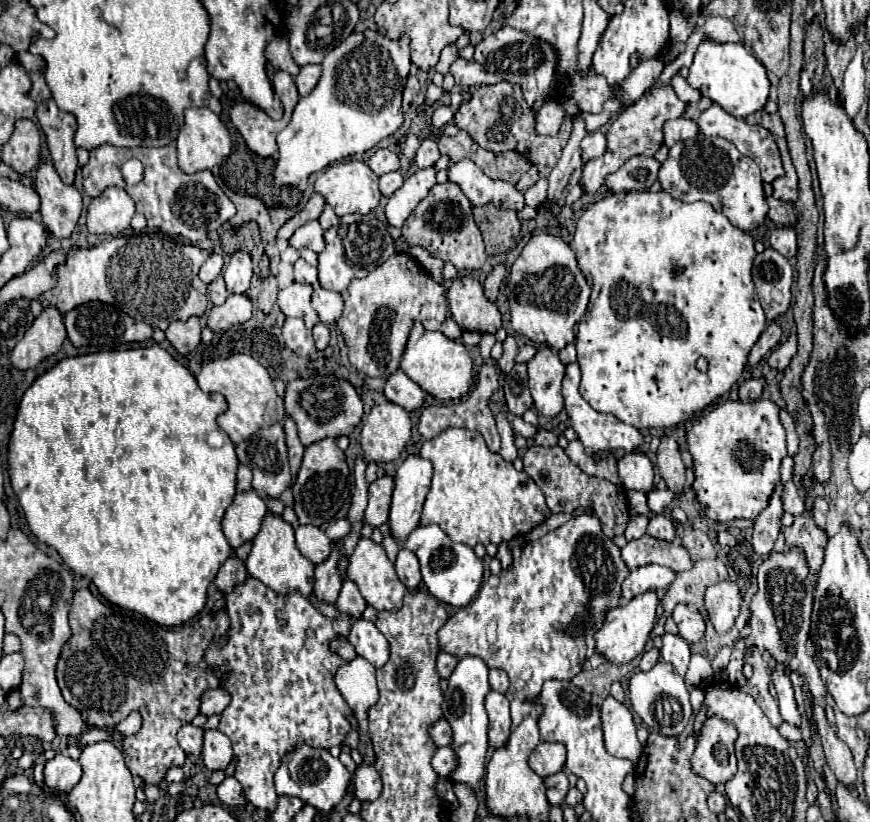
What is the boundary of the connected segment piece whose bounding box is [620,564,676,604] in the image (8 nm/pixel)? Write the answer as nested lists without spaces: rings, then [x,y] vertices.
[[[646,564],[630,572],[626,582],[622,584],[622,598],[620,604],[628,604],[634,596],[644,594],[648,590],[656,590],[658,594],[666,592],[674,582],[676,572],[660,564]]]

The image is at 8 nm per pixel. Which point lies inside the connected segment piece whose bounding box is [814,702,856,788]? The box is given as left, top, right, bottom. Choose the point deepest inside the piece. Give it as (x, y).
(838, 755)

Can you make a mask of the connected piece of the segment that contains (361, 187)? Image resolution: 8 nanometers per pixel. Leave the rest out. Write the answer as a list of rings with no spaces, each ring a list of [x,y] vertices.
[[[346,160],[336,162],[328,166],[316,180],[314,190],[326,198],[326,204],[330,204],[338,216],[344,214],[368,214],[372,212],[380,202],[380,190],[378,190],[378,176],[370,170],[370,166],[362,160]]]

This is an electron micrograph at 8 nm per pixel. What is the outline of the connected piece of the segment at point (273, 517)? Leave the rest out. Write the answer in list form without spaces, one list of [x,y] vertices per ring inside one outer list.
[[[266,512],[262,520],[260,532],[252,540],[252,550],[246,558],[246,568],[250,576],[264,582],[270,590],[276,594],[292,594],[298,592],[302,596],[312,594],[312,582],[314,582],[314,564],[300,554],[294,542],[294,528],[278,514]]]

